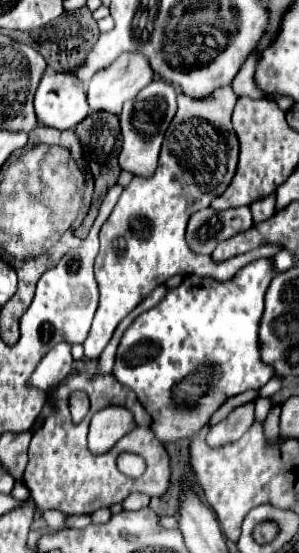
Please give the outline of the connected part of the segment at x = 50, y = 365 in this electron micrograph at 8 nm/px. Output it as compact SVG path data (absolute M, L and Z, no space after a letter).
M59 343L53 347L37 365L35 373L29 379L29 387L41 389L45 393L53 391L57 383L61 383L69 373L73 371L73 359L71 359L71 345Z

